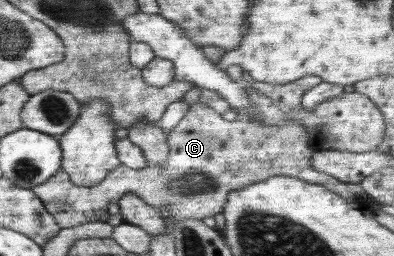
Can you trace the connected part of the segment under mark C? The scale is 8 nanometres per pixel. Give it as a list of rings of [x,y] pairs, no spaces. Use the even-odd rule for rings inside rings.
[[[201,102],[191,104],[185,116],[169,132],[166,143],[169,154],[163,165],[145,168],[130,168],[119,164],[112,169],[101,183],[85,187],[73,183],[69,174],[59,170],[45,183],[32,187],[35,195],[44,203],[45,209],[56,219],[60,228],[75,227],[84,223],[95,222],[99,212],[107,212],[109,203],[118,203],[125,194],[134,193],[142,197],[149,205],[156,207],[165,219],[199,219],[217,215],[222,211],[230,191],[245,187],[253,182],[266,180],[274,175],[296,177],[307,182],[324,185],[329,191],[343,199],[364,197],[364,189],[360,183],[342,182],[328,173],[316,170],[311,165],[313,149],[307,145],[309,136],[301,123],[293,120],[284,121],[281,125],[260,126],[249,121],[247,117],[239,117],[235,121],[225,120],[214,109]]]

